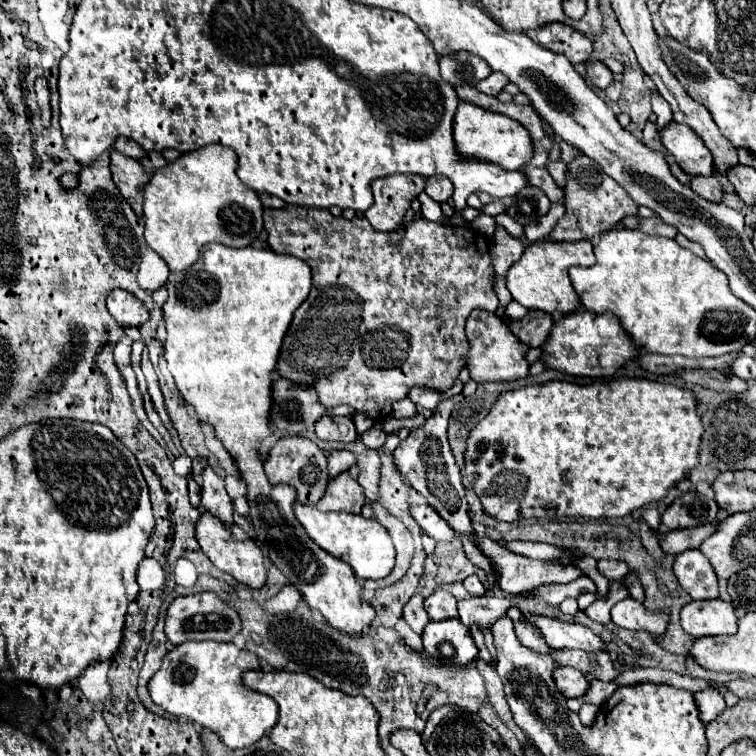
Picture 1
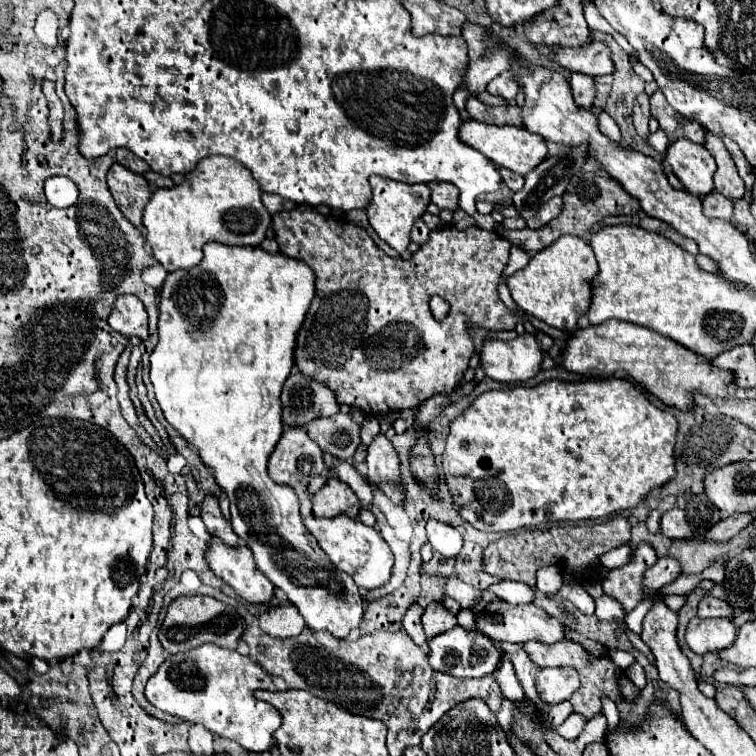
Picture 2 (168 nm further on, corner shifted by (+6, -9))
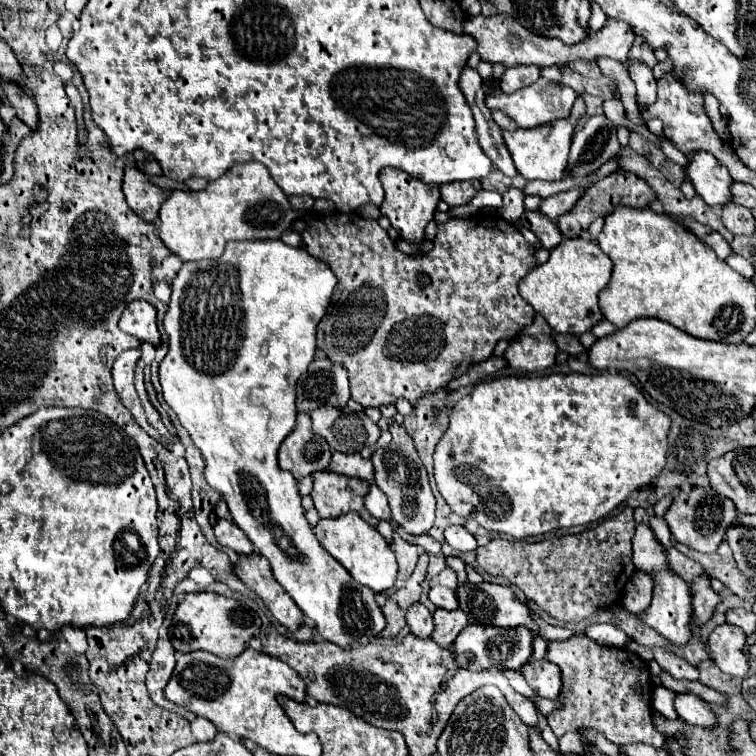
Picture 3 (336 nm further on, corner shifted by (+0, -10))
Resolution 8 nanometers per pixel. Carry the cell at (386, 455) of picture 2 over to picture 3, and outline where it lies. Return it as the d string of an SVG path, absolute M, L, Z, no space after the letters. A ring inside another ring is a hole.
M396 422L390 424L390 432L392 432L392 442L386 448L378 448L372 454L374 480L376 480L376 486L388 496L388 504L392 508L392 520L400 524L408 534L420 536L420 534L426 534L434 524L434 506L432 506L434 494L428 484L426 468L408 432Z

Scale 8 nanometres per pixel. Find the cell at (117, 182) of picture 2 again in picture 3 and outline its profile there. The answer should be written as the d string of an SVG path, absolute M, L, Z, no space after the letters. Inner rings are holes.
M126 166L124 174L124 194L130 208L144 218L146 222L154 222L158 218L158 210L166 200L162 188L152 184L142 170L136 166Z

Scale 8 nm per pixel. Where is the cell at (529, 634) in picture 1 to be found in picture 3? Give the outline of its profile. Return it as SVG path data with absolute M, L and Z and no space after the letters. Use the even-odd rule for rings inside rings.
M574 634L568 640L548 642L546 658L560 666L562 682L566 682L568 690L568 696L566 692L560 692L558 702L562 706L548 714L548 724L558 738L566 732L592 728L618 746L642 742L662 748L666 744L666 734L658 732L652 724L654 684L646 662L638 654L628 652L626 648L602 646L586 634Z

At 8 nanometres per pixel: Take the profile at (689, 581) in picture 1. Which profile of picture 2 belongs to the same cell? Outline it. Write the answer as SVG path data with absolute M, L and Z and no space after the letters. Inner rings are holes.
M704 595L702 601L698 603L698 617L706 619L706 617L728 617L732 619L732 607L722 601L722 599L716 599L712 595Z

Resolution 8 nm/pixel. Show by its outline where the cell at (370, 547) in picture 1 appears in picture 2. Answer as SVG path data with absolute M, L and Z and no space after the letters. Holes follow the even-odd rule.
M310 515L304 519L304 525L314 535L320 549L328 555L334 567L352 575L358 587L376 589L376 587L382 587L390 579L394 557L388 543L382 539L382 535L374 527L366 527L364 523L354 521L346 515L338 515L332 519L318 519Z

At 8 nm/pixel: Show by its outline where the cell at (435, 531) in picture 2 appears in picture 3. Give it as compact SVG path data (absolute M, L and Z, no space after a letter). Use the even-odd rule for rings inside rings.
M450 526L446 530L446 542L458 550L458 552L468 552L468 550L476 550L476 538L464 528L464 526Z

